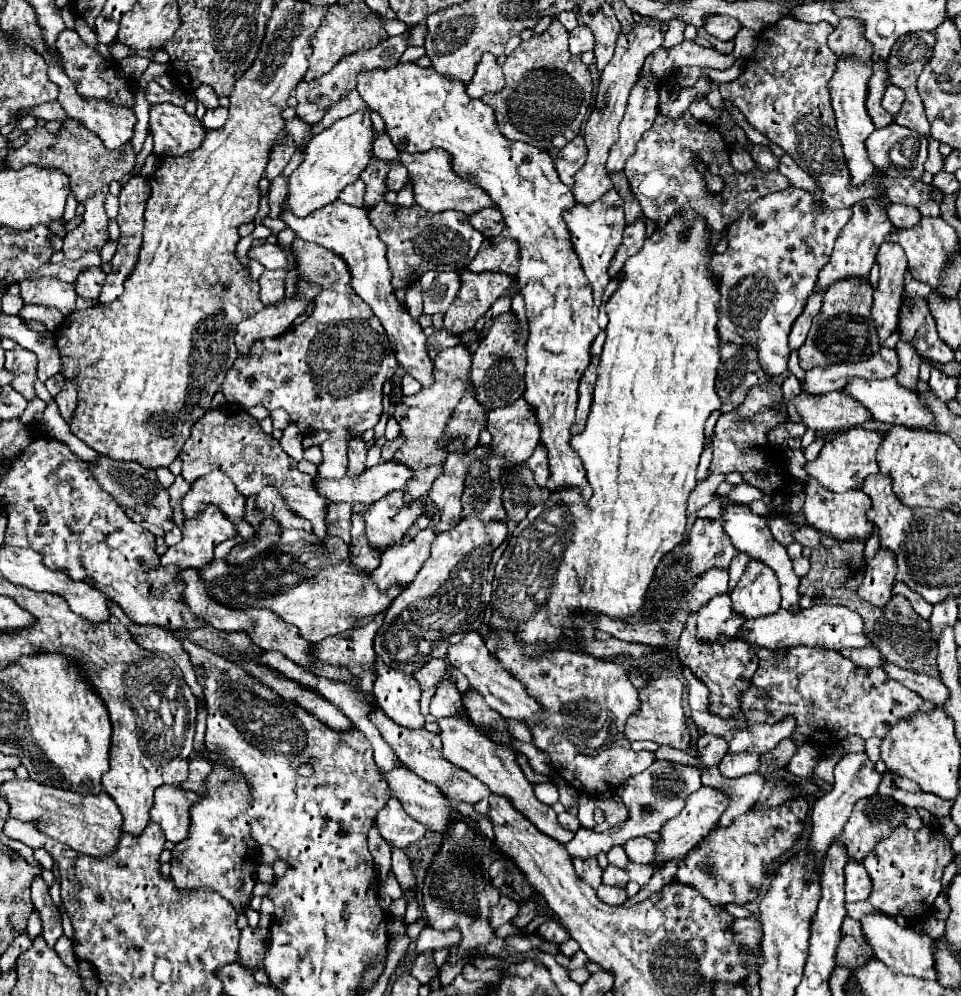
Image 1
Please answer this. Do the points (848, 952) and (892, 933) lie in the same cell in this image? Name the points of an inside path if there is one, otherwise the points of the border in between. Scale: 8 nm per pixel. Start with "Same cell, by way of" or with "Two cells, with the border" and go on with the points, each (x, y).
Two cells, with the border (860, 920), (860, 925), (862, 925), (864, 941), (867, 941), (868, 945), (872, 946), (872, 951), (875, 953), (876, 959)

